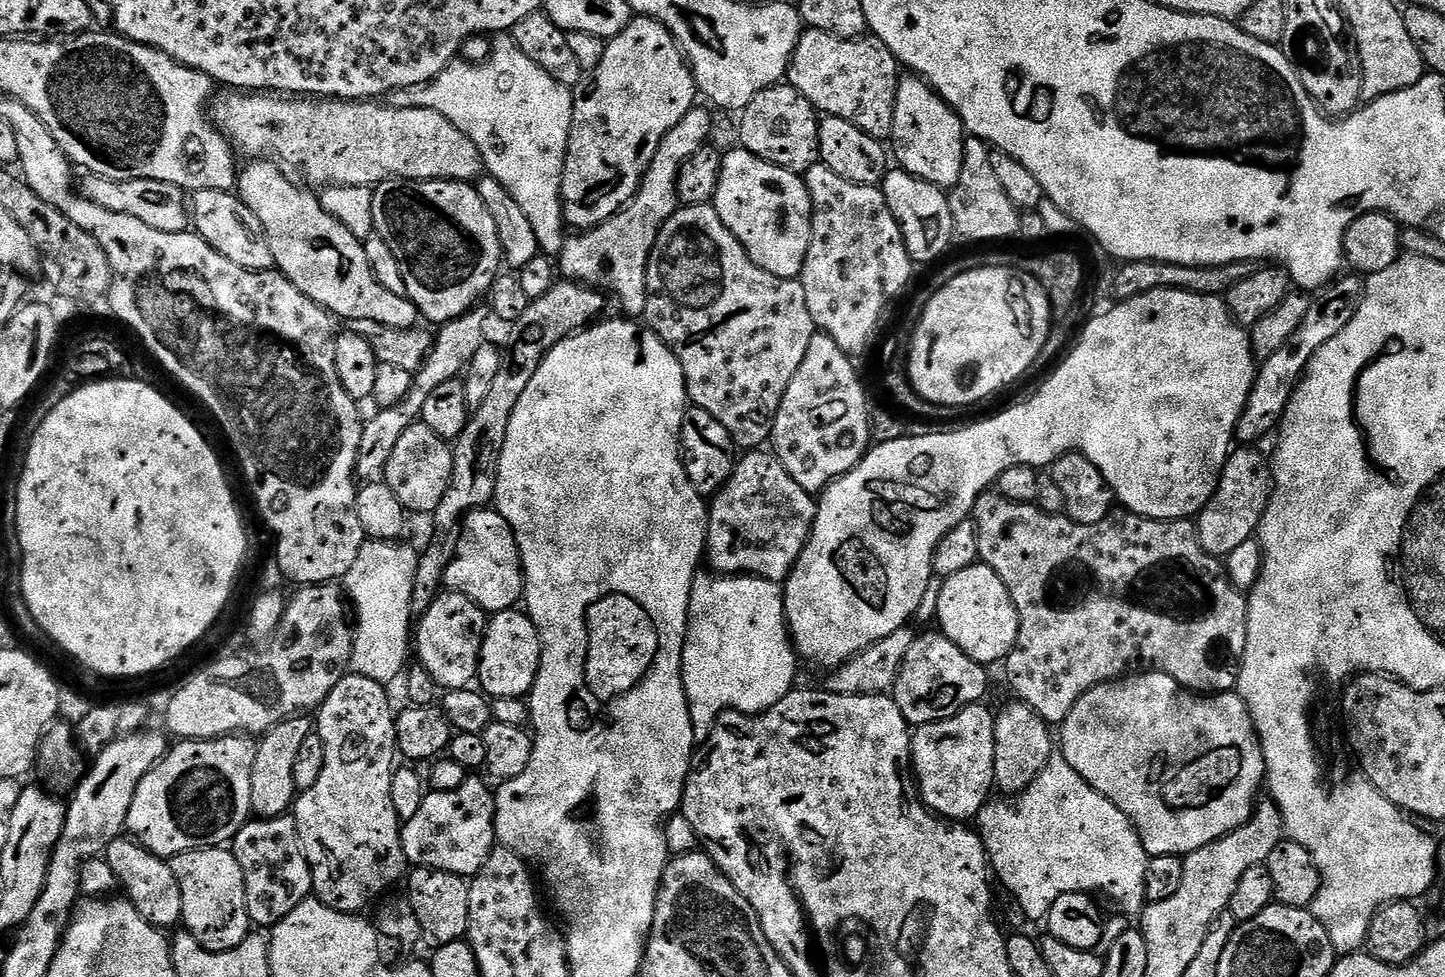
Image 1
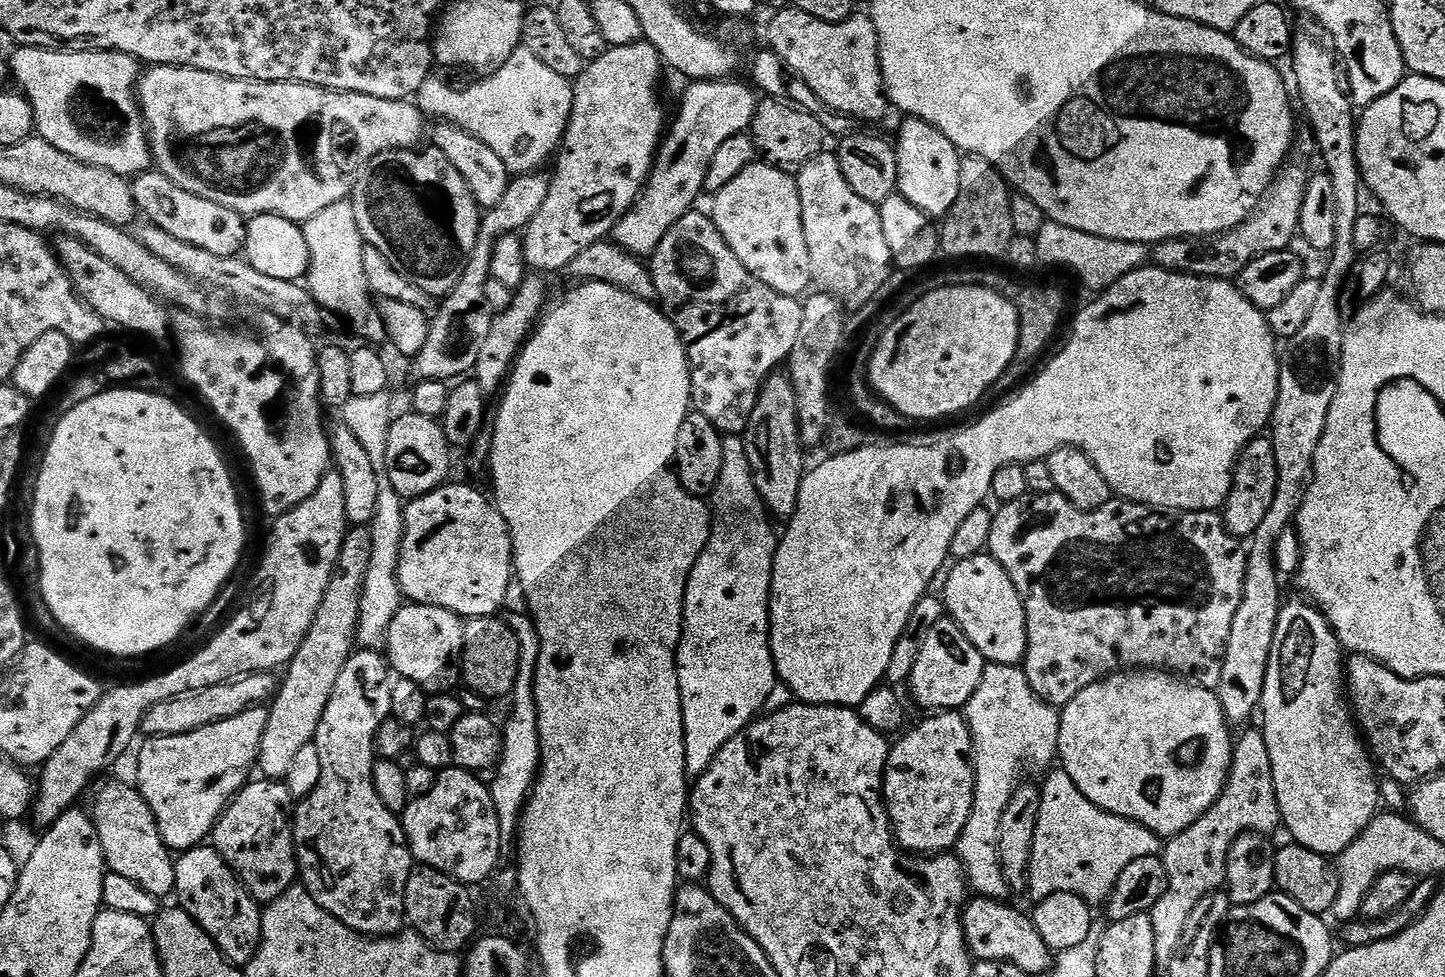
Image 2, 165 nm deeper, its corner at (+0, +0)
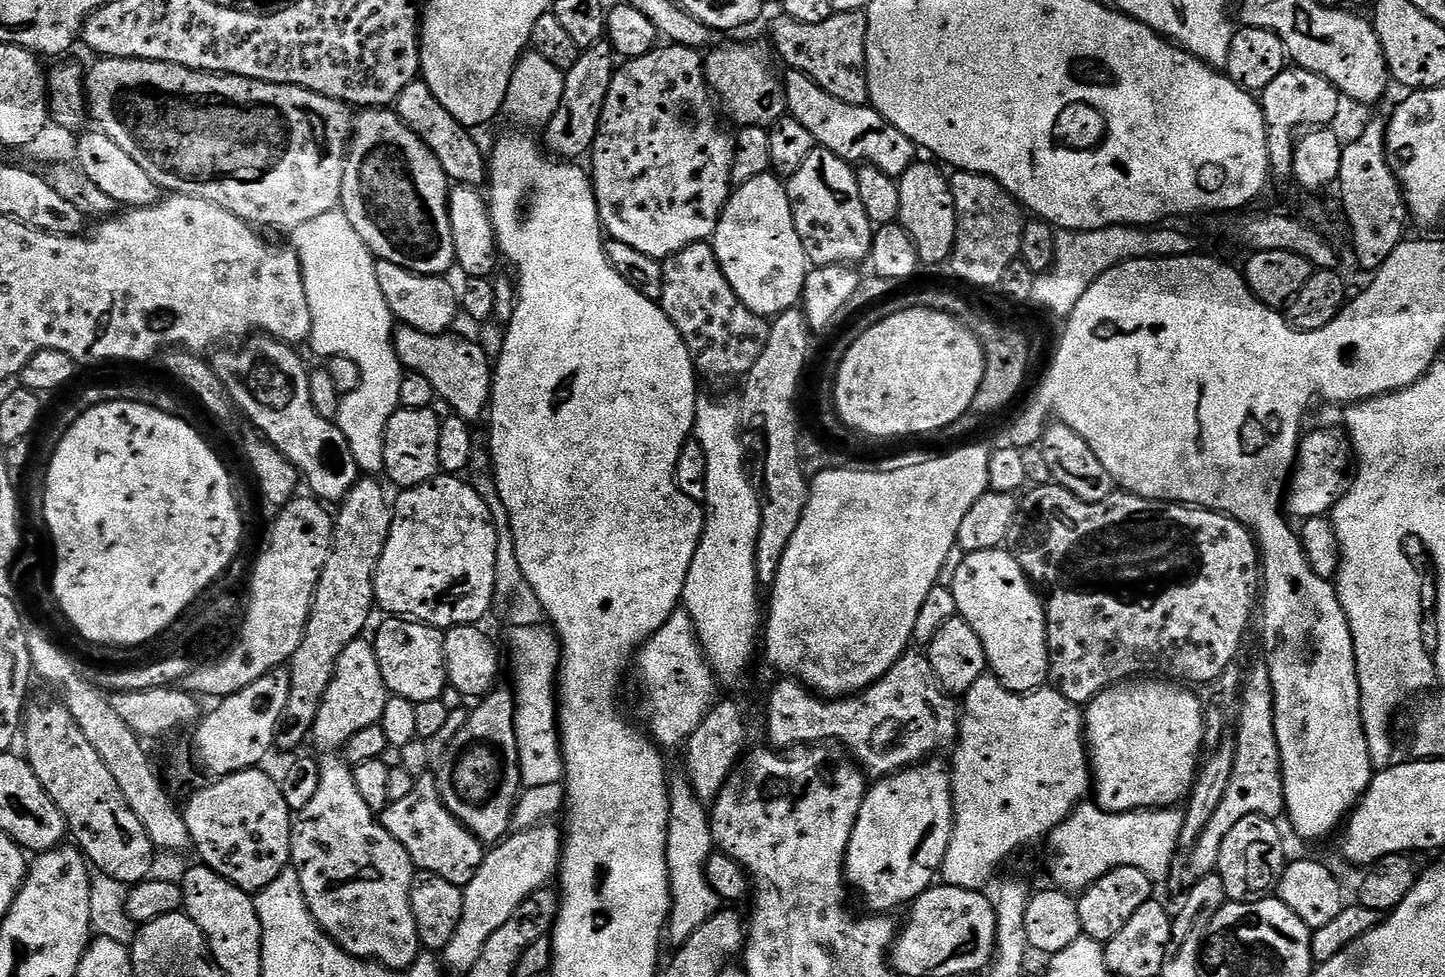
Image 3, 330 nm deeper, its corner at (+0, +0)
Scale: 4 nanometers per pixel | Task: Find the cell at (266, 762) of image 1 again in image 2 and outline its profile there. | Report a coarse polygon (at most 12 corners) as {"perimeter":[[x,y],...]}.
{"perimeter":[[372,533],[344,537],[270,701],[256,768],[284,781],[354,651]]}

